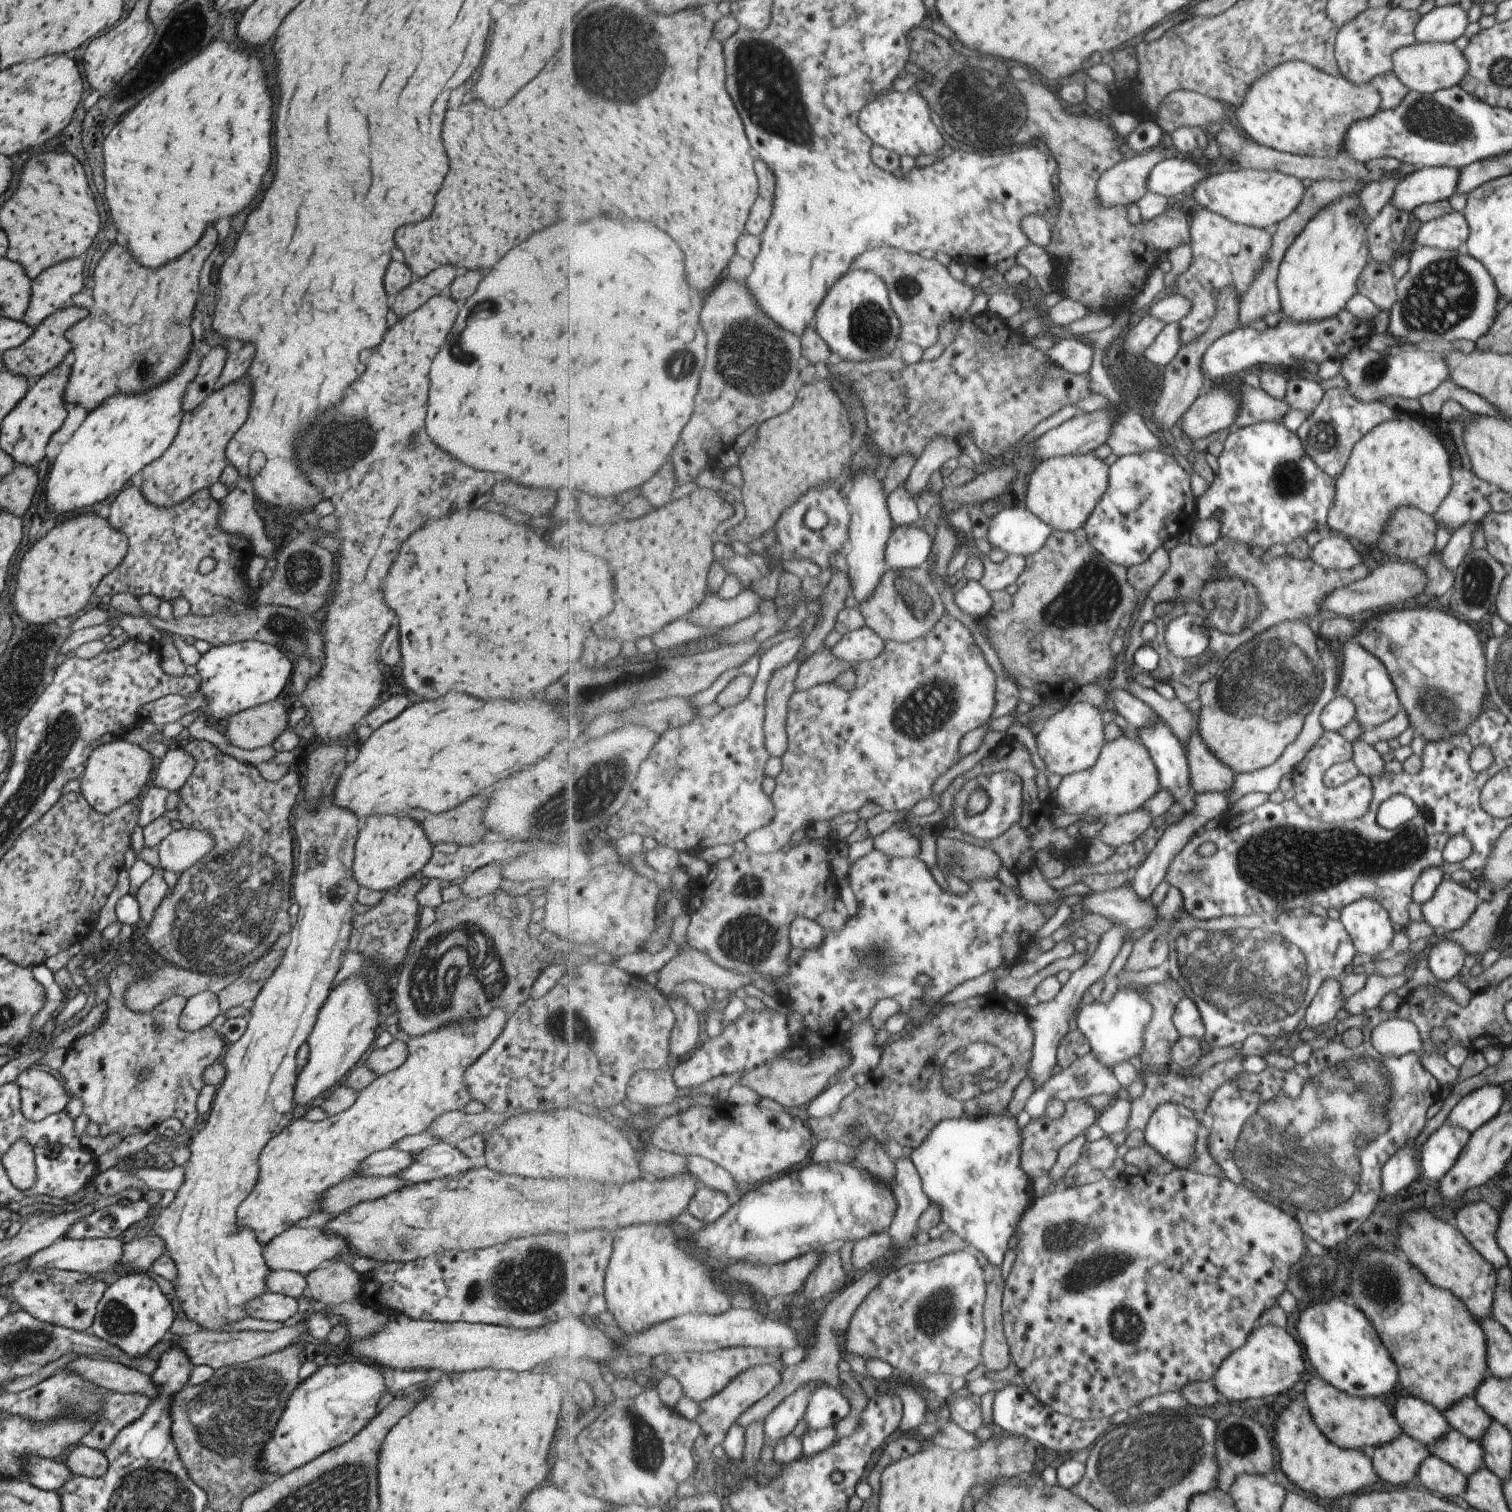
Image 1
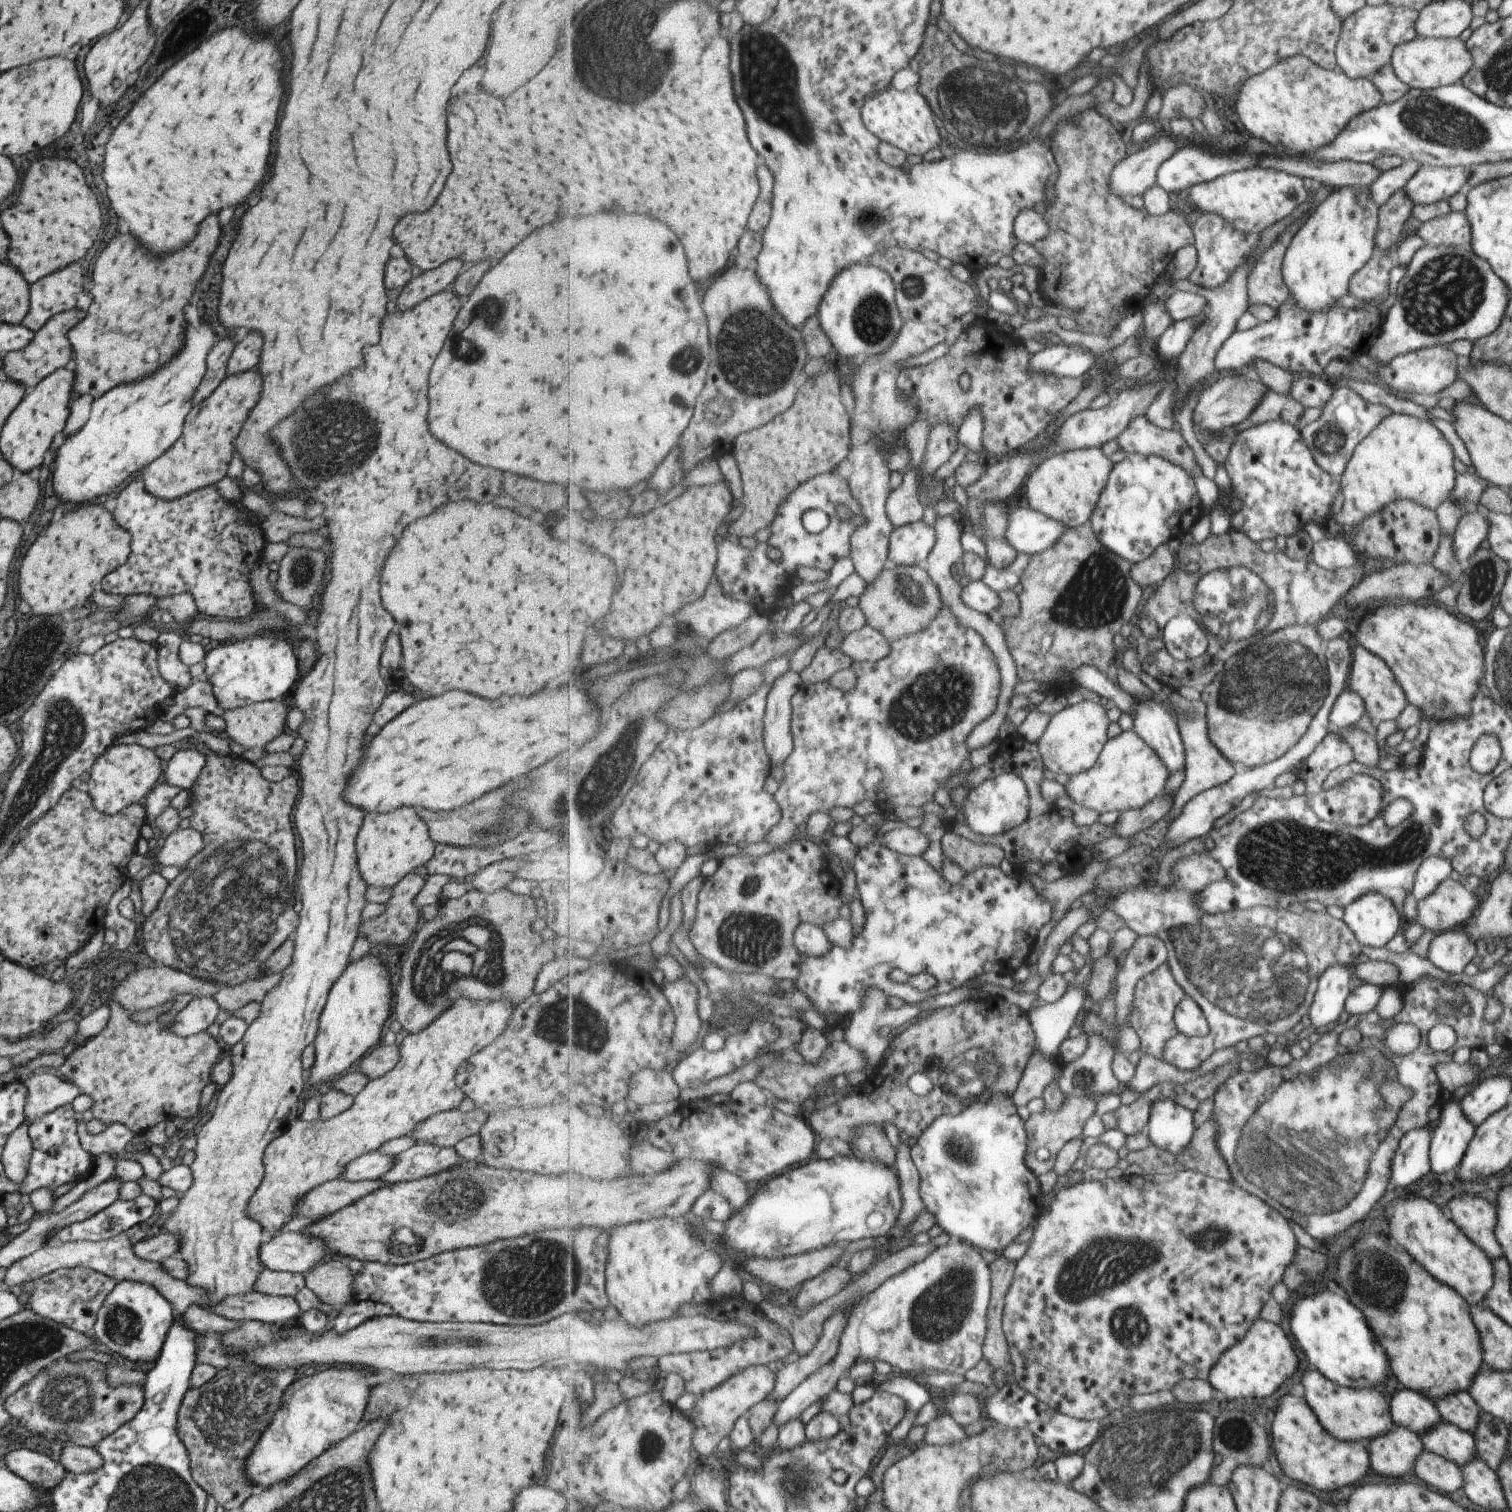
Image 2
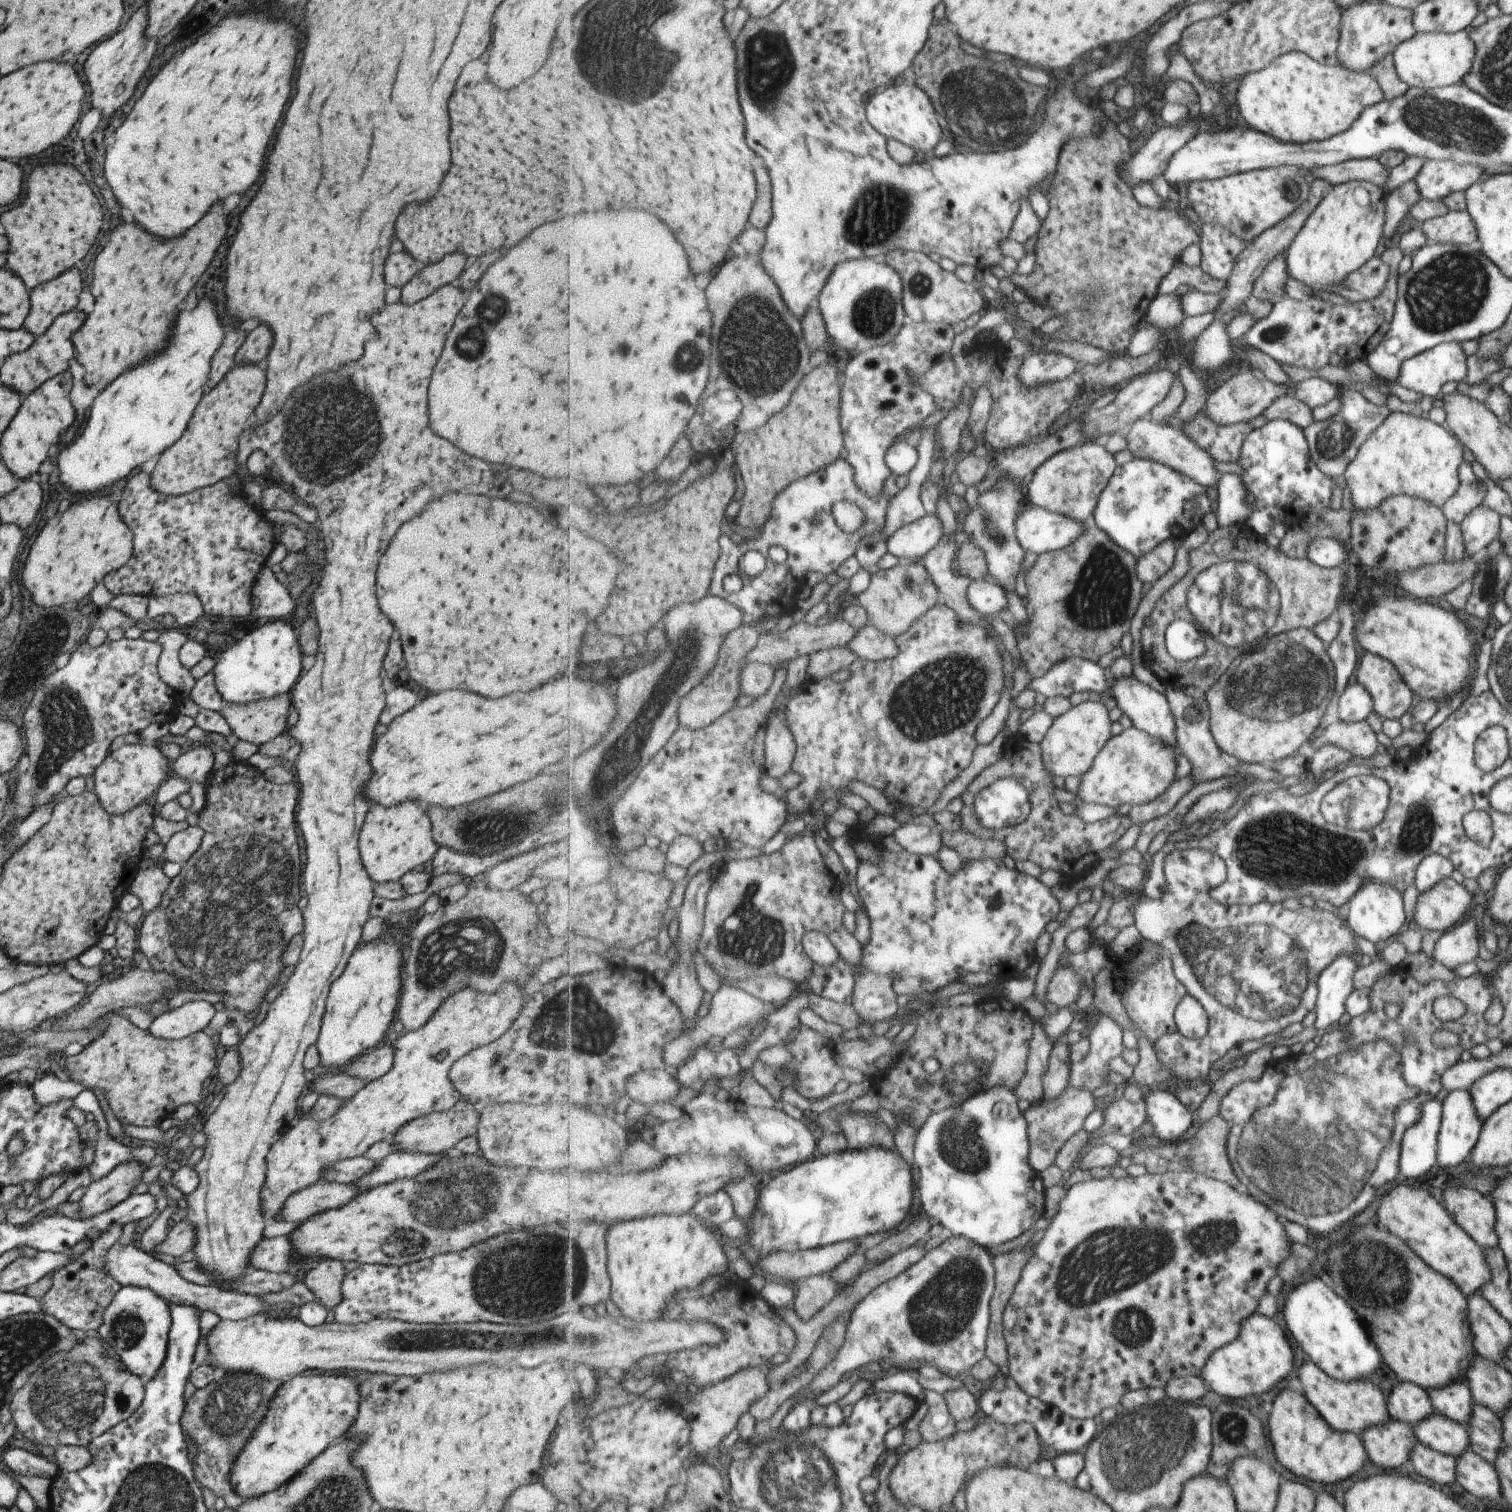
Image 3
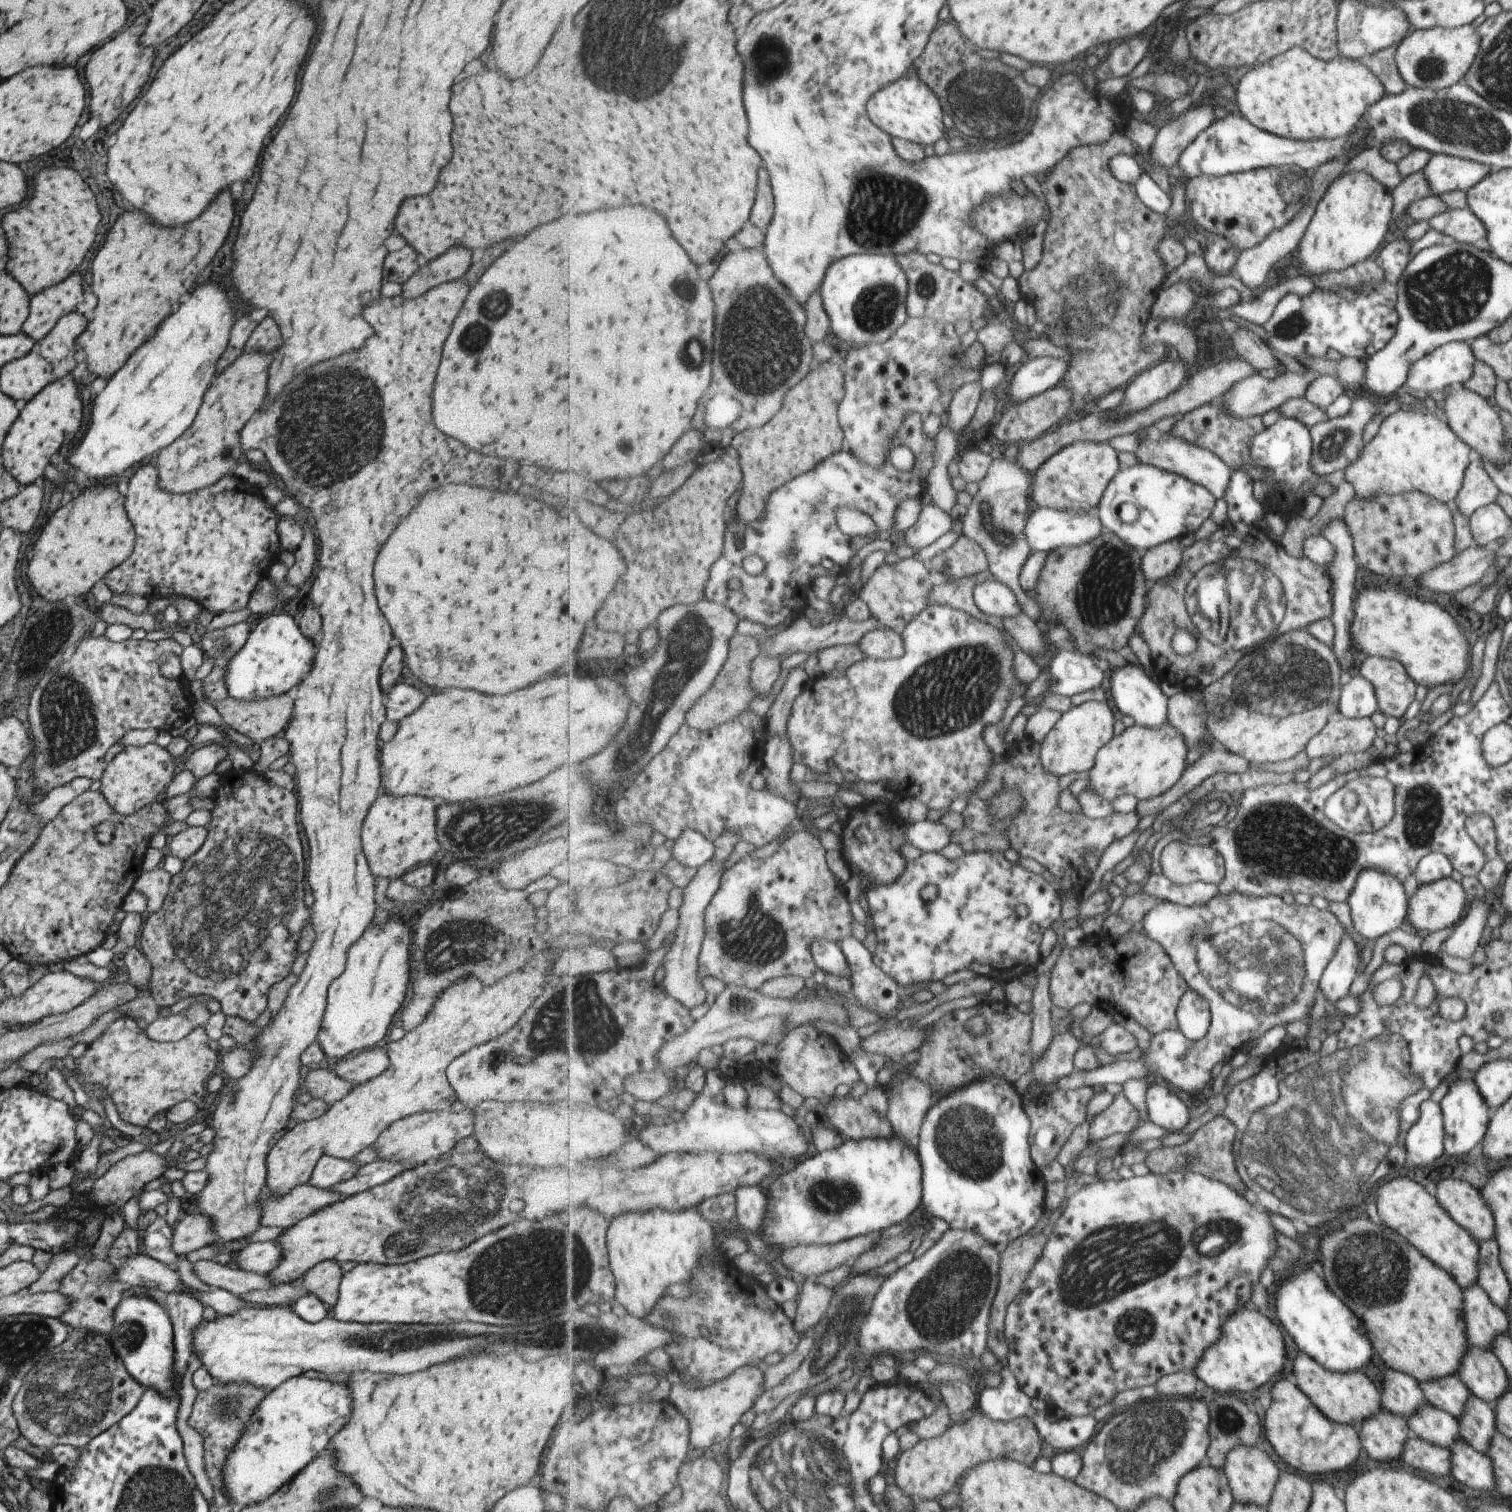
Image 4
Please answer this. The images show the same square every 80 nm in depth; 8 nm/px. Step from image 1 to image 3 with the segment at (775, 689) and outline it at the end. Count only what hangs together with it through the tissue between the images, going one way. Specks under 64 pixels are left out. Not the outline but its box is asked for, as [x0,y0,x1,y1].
[765,708,797,779]

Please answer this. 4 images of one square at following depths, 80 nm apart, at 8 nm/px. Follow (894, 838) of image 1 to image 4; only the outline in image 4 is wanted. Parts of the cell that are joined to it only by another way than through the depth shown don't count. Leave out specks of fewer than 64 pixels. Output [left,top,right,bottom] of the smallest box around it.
[908,820,952,853]

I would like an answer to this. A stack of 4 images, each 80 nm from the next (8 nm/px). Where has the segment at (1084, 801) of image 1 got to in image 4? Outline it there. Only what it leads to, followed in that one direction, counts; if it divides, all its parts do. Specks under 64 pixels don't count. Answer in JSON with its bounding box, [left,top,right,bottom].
[1087,721,1187,803]

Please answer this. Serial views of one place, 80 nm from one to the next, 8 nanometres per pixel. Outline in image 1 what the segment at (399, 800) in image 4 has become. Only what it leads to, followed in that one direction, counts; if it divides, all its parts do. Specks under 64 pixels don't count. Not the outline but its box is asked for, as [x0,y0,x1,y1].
[352,814,432,892]

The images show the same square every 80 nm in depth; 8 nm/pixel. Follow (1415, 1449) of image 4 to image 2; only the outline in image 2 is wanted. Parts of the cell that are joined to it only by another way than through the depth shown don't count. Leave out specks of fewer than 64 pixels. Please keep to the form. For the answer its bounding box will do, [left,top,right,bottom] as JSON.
[1411,1449,1462,1492]

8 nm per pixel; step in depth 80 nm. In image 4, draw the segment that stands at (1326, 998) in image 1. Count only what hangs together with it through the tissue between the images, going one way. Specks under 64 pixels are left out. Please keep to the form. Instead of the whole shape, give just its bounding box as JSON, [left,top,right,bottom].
[1320,931,1360,1014]

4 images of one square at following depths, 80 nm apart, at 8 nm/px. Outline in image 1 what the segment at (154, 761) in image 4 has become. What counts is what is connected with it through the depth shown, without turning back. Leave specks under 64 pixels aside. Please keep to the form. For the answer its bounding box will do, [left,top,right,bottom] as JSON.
[79,737,154,814]

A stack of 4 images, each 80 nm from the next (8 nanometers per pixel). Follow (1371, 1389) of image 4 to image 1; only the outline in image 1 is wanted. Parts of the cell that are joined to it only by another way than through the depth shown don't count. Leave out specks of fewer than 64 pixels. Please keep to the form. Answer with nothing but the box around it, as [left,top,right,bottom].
[1303,1374,1403,1450]

